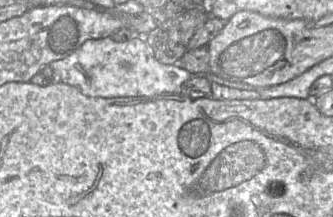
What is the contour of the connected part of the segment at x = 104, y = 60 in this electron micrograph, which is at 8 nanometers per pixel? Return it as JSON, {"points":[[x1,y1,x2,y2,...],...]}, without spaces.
{"points":[[109,36,88,39,67,57,49,64,60,82,76,87,89,97,153,97,179,93,181,85,192,74,176,64,159,62,144,36,116,42]]}

